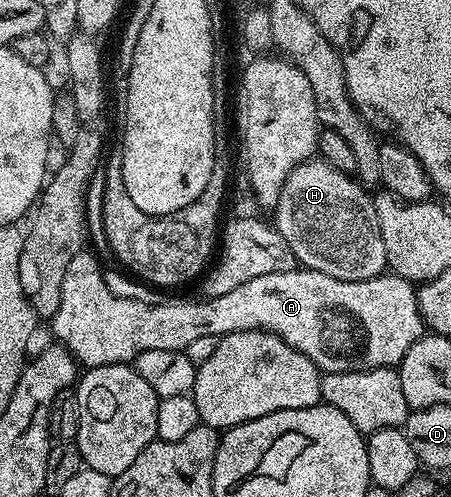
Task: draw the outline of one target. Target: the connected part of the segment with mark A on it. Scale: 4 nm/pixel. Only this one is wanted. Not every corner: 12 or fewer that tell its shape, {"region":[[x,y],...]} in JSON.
{"region":[[69,262],[56,340],[84,368],[268,331],[320,372],[398,368],[416,288],[265,273],[222,297],[114,295]]}

